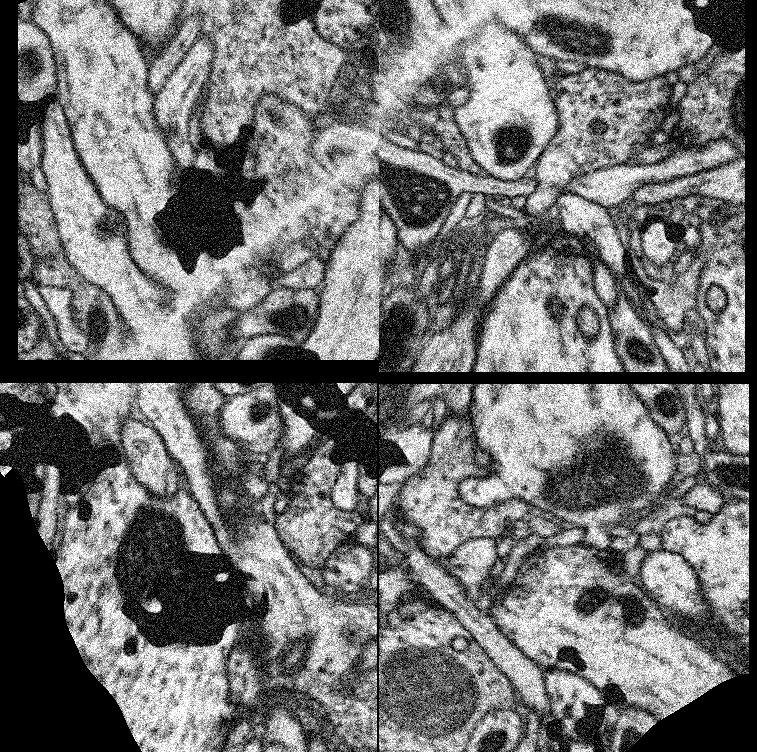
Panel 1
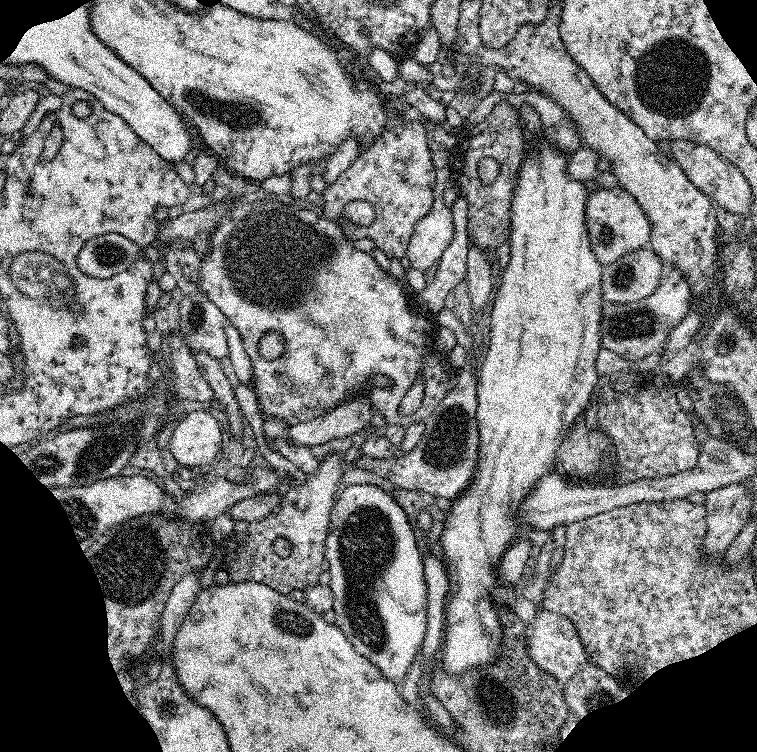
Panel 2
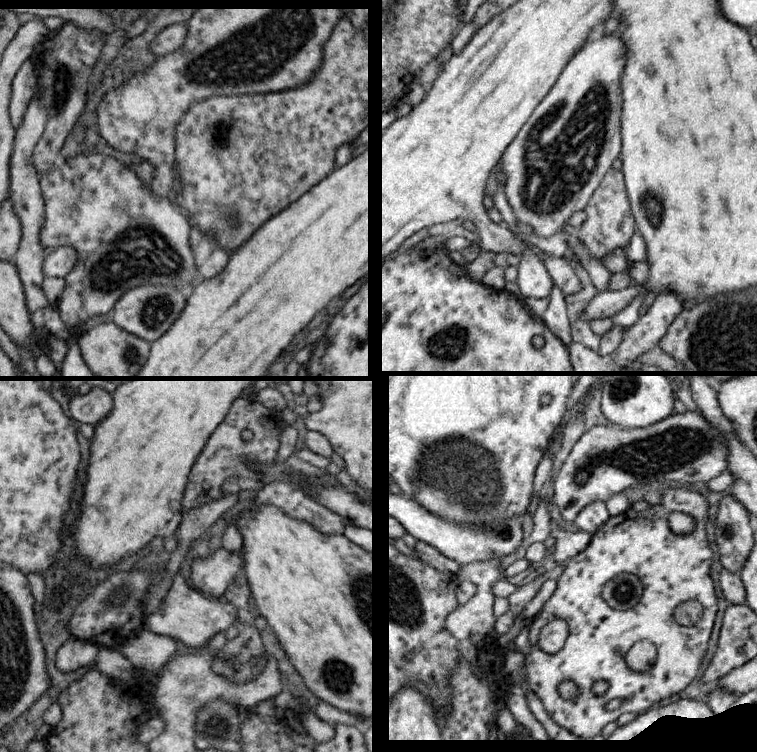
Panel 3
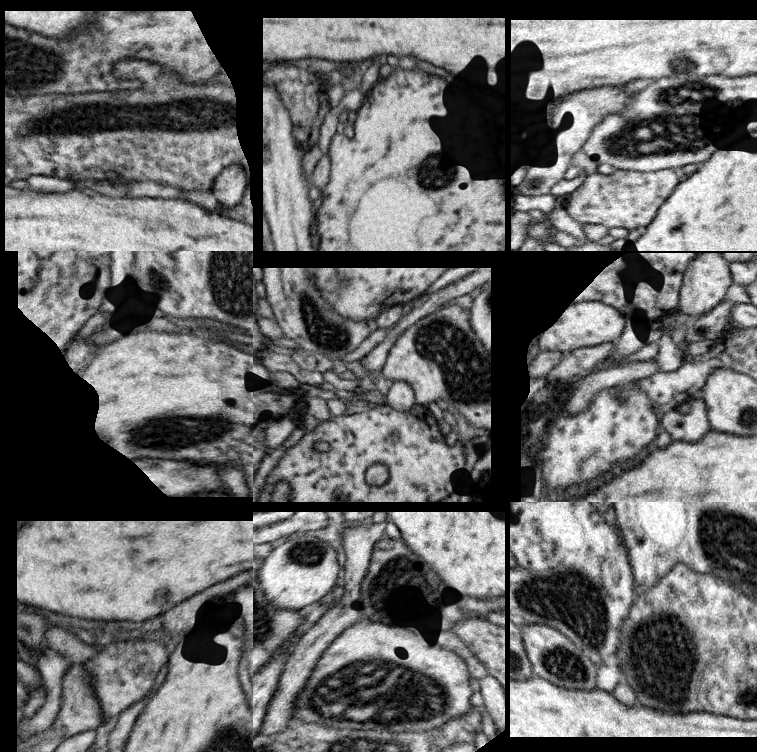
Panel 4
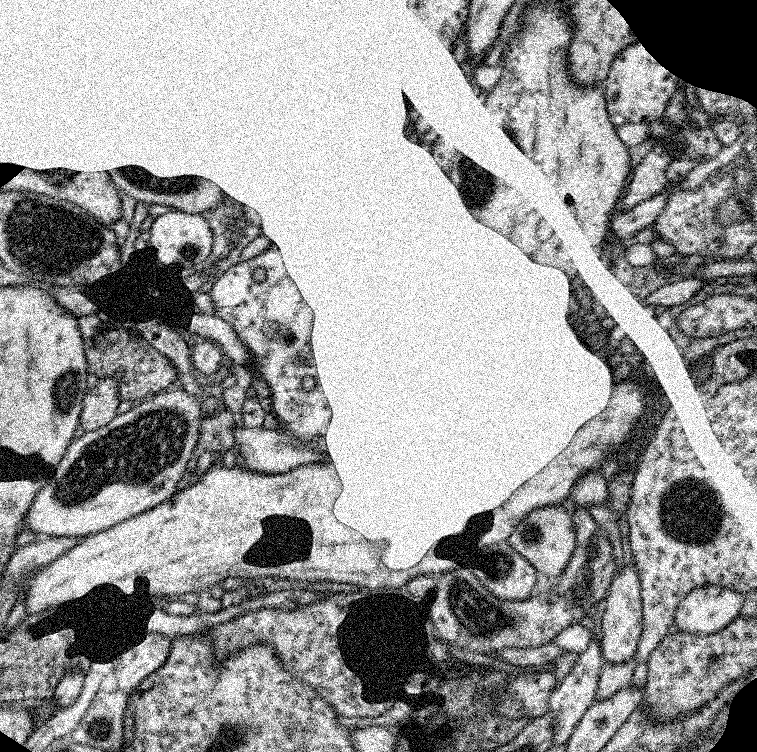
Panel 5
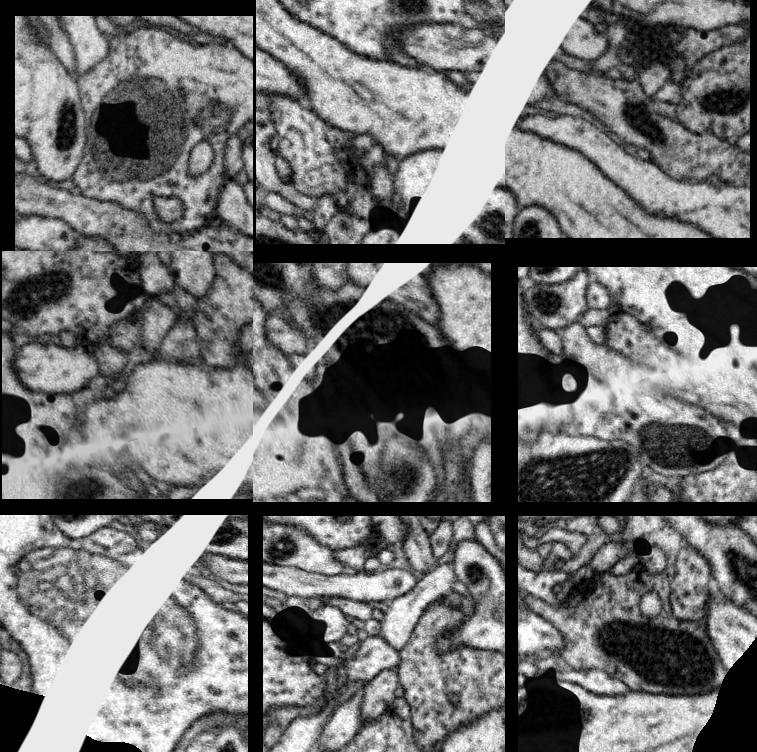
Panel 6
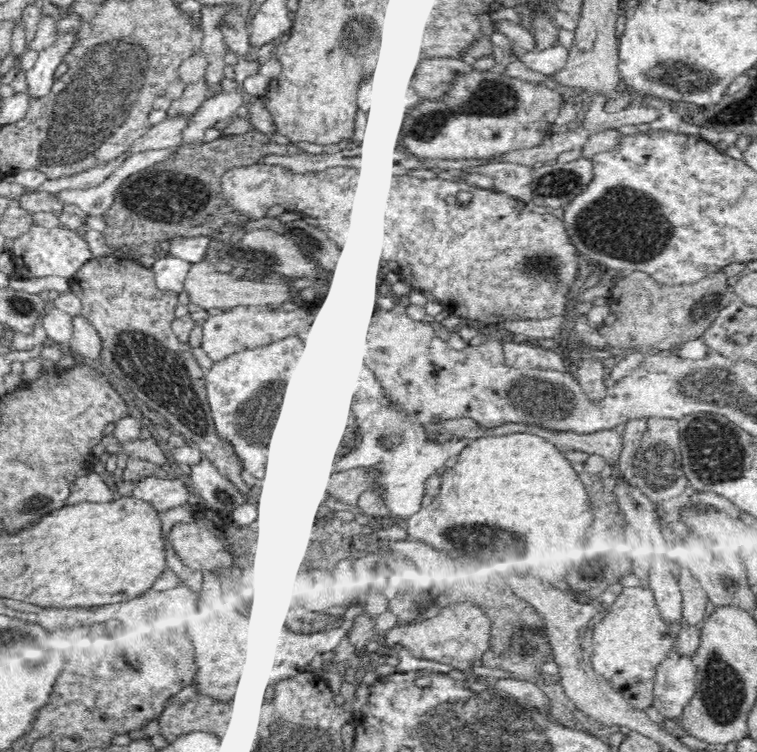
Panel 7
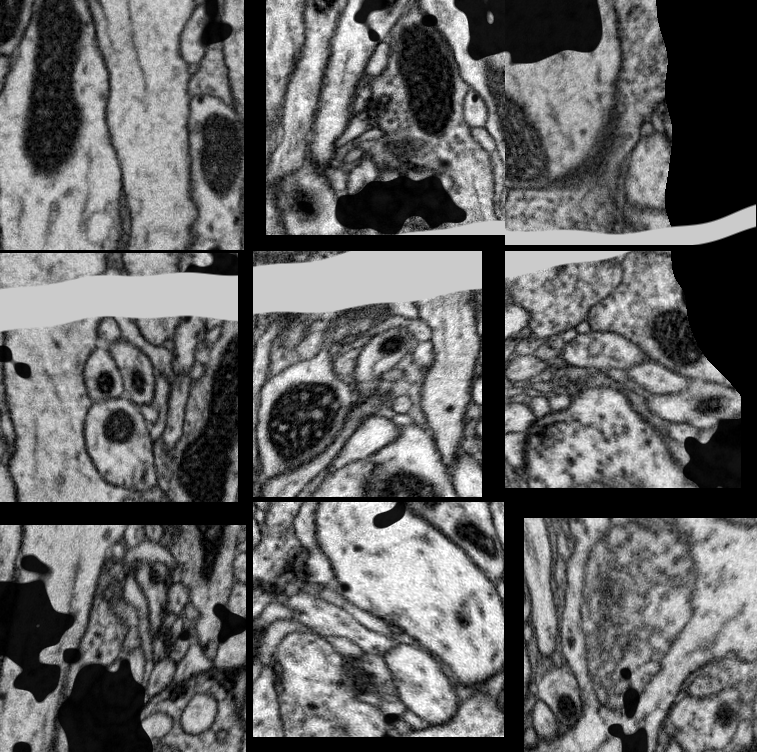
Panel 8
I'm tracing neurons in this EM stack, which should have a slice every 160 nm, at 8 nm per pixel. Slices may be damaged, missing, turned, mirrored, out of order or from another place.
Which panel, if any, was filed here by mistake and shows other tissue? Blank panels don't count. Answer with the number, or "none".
7

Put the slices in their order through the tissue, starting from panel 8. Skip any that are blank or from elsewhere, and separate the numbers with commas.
8, 6, 1, 2, 5, 3, 4

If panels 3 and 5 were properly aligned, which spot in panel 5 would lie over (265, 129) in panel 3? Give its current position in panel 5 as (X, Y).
(318, 665)

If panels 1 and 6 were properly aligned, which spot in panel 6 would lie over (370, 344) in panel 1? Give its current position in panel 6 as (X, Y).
(444, 313)

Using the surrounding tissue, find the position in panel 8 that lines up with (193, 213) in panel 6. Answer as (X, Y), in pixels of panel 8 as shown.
(187, 698)

